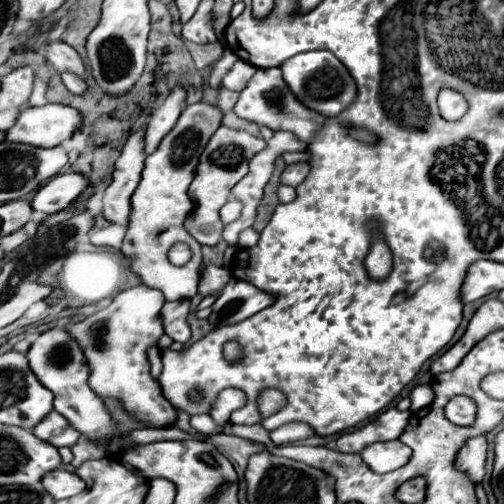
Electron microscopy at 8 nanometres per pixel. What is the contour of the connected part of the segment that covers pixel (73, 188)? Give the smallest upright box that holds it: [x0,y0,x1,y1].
[31,173,89,213]

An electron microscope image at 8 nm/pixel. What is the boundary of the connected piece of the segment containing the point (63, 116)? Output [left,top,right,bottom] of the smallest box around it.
[5,105,81,147]

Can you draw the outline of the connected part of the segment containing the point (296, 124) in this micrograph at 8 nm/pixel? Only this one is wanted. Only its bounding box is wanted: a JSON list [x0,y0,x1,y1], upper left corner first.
[235,69,325,143]

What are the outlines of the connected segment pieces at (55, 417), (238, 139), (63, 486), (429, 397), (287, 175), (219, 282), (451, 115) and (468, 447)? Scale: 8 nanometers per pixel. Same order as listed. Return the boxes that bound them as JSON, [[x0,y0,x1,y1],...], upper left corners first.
[[33,411,79,447],[185,129,265,245],[41,469,85,499],[409,385,435,413],[279,161,307,187],[199,265,231,297],[439,89,467,121],[457,435,487,485]]

